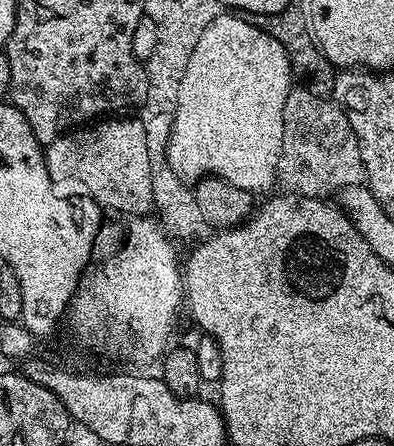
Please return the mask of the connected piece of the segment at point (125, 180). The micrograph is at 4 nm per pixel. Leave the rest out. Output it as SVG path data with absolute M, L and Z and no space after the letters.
M110 117L62 134L45 148L53 194L91 199L127 217L149 216L154 209L153 166L141 118Z

